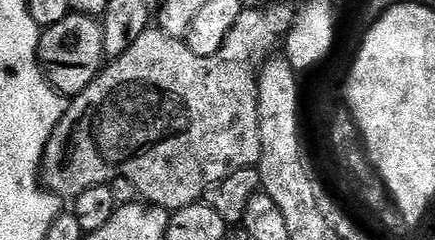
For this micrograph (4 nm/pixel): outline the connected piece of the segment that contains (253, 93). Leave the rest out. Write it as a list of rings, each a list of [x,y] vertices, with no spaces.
[[[255,19],[251,23],[251,27],[240,26],[231,34],[230,42],[232,44],[239,43],[239,48],[236,51],[227,49],[220,54],[210,55],[209,57],[197,57],[197,53],[193,53],[193,49],[189,49],[184,40],[169,37],[161,30],[148,29],[145,33],[141,33],[141,37],[129,43],[128,48],[120,56],[112,58],[104,66],[103,70],[99,72],[99,76],[81,94],[74,96],[68,102],[67,112],[61,117],[57,129],[53,129],[43,154],[42,186],[53,195],[60,196],[67,201],[73,201],[78,195],[85,193],[85,189],[93,189],[97,185],[110,185],[114,179],[128,179],[133,181],[133,185],[139,190],[140,196],[150,206],[164,207],[168,213],[174,213],[200,202],[212,187],[215,187],[221,181],[225,181],[225,177],[229,177],[231,173],[237,173],[237,169],[258,167],[259,158],[263,156],[263,142],[261,141],[261,125],[259,124],[257,65],[255,69],[255,63],[251,59],[261,58],[274,45],[275,39],[271,35],[277,34],[282,27],[283,23],[279,19],[273,20],[268,27],[265,20]]]

